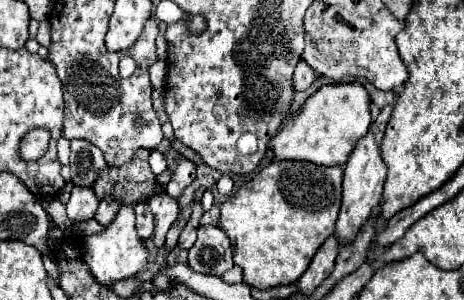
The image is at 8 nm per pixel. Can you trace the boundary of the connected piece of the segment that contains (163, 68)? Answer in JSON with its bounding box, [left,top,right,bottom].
[149,60,167,88]

